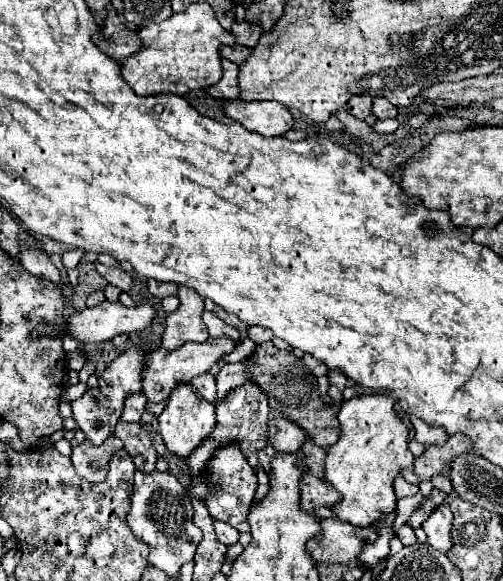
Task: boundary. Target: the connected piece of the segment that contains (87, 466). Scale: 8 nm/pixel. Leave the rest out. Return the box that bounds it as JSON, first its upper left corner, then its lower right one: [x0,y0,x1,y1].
[71,435,123,483]

